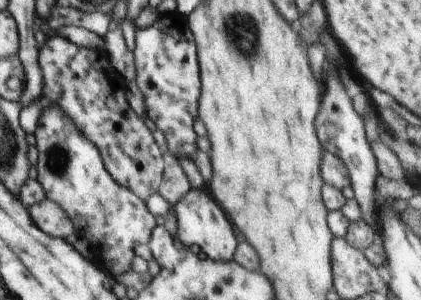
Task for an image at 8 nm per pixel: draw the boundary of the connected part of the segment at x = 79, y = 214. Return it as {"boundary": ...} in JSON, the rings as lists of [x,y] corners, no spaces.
{"boundary":[[[42,99],[41,103],[42,113],[31,136],[31,141],[37,149],[37,180],[43,185],[46,197],[62,206],[73,223],[84,225],[86,221],[88,225],[86,239],[102,249],[100,257],[104,257],[102,261],[106,267],[105,271],[114,277],[127,272],[131,269],[131,261],[137,254],[137,248],[140,245],[148,245],[151,233],[157,226],[155,216],[148,210],[145,201],[114,181],[104,165],[100,150],[78,129],[74,120],[67,116],[58,104],[52,105],[46,99]]]}

